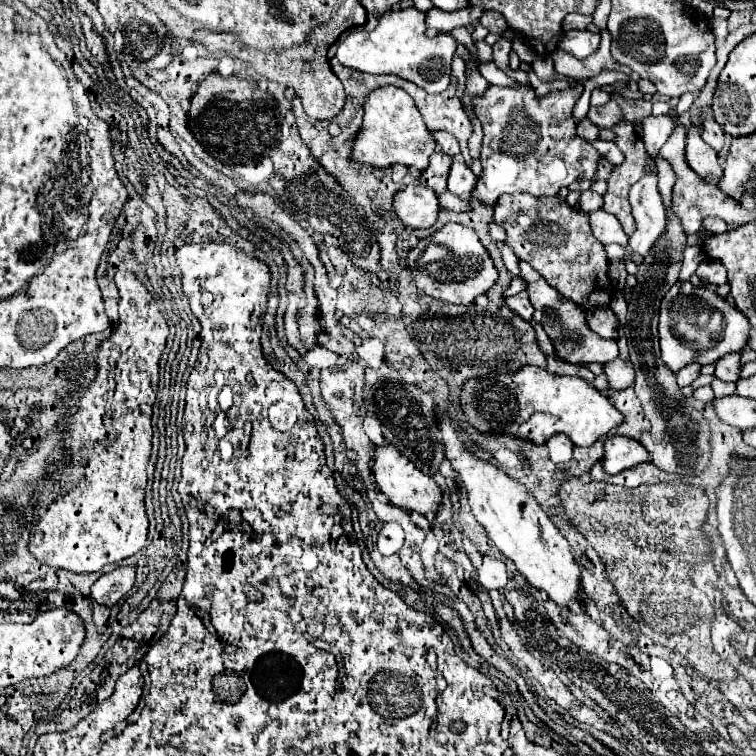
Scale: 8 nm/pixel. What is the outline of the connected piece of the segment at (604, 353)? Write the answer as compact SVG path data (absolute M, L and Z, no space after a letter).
M519 261L519 269L521 269L519 277L525 281L525 291L529 295L529 301L535 307L535 317L533 319L543 325L545 333L553 339L557 355L563 361L569 361L569 363L601 363L601 365L605 365L605 363L613 361L619 355L619 349L617 349L615 341L603 339L603 337L599 337L597 333L593 333L587 327L583 309L577 309L577 305L573 305L569 299L561 297L561 293L557 293L539 273L535 273L535 269L529 263Z

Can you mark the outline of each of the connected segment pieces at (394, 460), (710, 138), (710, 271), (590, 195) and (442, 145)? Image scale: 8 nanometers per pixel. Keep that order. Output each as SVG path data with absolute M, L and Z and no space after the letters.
M391 443L375 447L373 475L375 475L375 483L377 483L379 491L385 493L389 497L389 501L397 507L403 507L409 511L415 509L417 513L425 515L429 511L437 511L437 507L441 503L441 487L429 475L425 475L421 469L417 469L405 455L401 455Z
M705 117L703 125L701 125L701 137L705 143L709 143L715 151L721 151L725 145L725 133L723 129L717 125L717 121L713 117Z
M703 259L701 261L701 265L697 267L697 277L703 279L707 285L723 285L723 283L727 283L725 267L719 261L713 261L713 259Z
M583 191L579 197L579 209L599 209L601 207L601 195L593 191Z
M435 131L433 137L435 137L435 143L437 143L437 149L439 151L447 153L449 157L459 155L459 143L457 143L457 139L453 135L449 135L445 131Z

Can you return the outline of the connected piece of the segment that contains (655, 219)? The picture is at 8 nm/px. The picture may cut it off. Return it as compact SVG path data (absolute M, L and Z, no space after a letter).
M645 175L637 181L629 191L629 201L633 207L633 217L637 223L637 231L629 237L627 247L607 245L607 257L617 261L629 261L631 257L647 257L655 247L655 241L665 233L665 207L661 195L657 191L657 177Z

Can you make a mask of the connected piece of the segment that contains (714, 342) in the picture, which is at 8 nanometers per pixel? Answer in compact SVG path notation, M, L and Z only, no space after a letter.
M687 281L673 285L673 291L669 291L661 301L659 337L661 359L673 373L677 373L677 369L683 369L693 361L713 363L727 353L739 353L747 343L749 323L745 321L741 311L737 311L731 303L717 297L713 289L693 287Z

